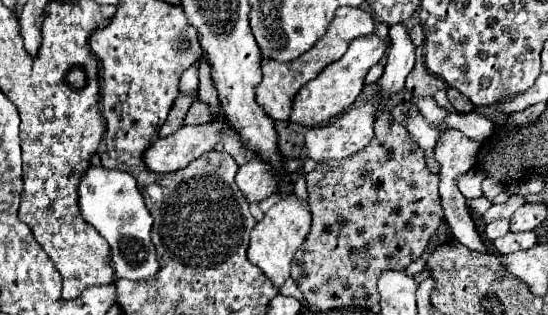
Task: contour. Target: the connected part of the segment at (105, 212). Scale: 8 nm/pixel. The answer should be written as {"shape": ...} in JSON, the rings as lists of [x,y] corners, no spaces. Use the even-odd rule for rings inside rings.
{"shape":[[[89,166],[79,182],[79,210],[111,246],[111,260],[115,264],[115,278],[147,280],[159,272],[159,262],[151,242],[153,218],[143,204],[137,182],[131,174],[121,170],[107,170],[103,166]]]}

